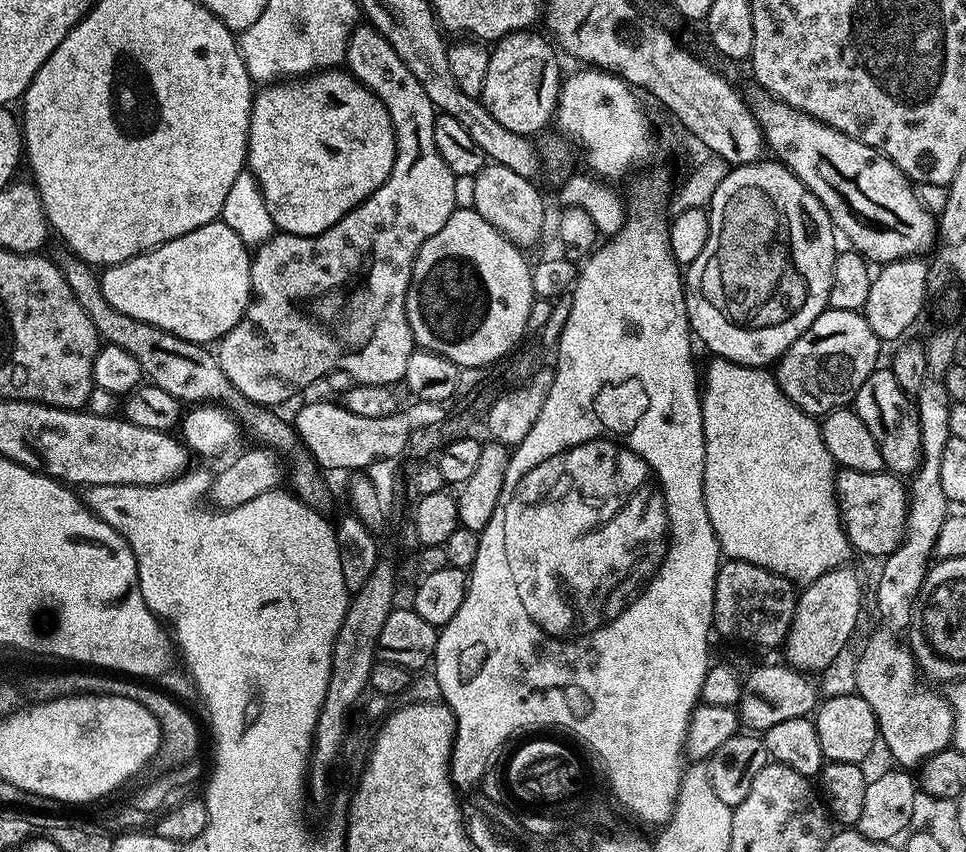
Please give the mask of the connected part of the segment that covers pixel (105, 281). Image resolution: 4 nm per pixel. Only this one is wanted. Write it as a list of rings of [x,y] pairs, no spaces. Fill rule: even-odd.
[[[217,218],[211,220],[206,226],[198,226],[198,230],[190,230],[190,234],[182,234],[170,242],[159,244],[157,248],[152,248],[148,252],[141,252],[139,256],[130,258],[121,264],[105,267],[99,273],[99,281],[101,292],[105,296],[105,302],[114,310],[129,315],[130,318],[140,319],[142,322],[166,330],[178,338],[190,341],[191,344],[208,346],[211,345],[211,340],[212,343],[218,342],[227,332],[234,330],[234,326],[238,326],[238,322],[244,317],[244,312],[252,299],[252,256],[250,255],[249,245],[244,244],[242,238],[238,238],[238,234],[234,234],[234,230],[230,230],[230,226],[224,224],[223,219]]]

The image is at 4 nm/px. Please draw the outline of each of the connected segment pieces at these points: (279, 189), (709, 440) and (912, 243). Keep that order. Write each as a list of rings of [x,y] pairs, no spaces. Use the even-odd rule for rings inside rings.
[[[320,70],[307,78],[297,79],[295,82],[276,82],[271,86],[255,93],[252,102],[252,117],[248,127],[248,158],[247,167],[250,169],[256,181],[260,183],[260,189],[266,202],[266,210],[270,210],[270,218],[273,225],[281,232],[289,232],[295,236],[317,236],[322,234],[330,226],[334,226],[338,221],[356,205],[361,204],[367,196],[378,186],[386,182],[390,170],[396,161],[396,135],[392,129],[392,119],[390,114],[384,109],[384,104],[377,98],[375,92],[365,88],[355,76],[344,70]]]
[[[723,358],[709,359],[708,373],[702,376],[702,399],[700,409],[704,419],[704,501],[710,526],[720,544],[720,551],[727,559],[745,560],[763,568],[777,572],[793,582],[811,582],[826,574],[831,568],[839,568],[850,553],[850,545],[840,522],[840,513],[834,497],[834,461],[826,450],[824,439],[820,436],[820,424],[808,413],[803,412],[793,400],[785,396],[776,377],[764,368],[748,368]]]
[[[775,98],[769,99],[769,104],[764,104],[755,113],[755,118],[764,132],[764,139],[775,159],[785,168],[794,173],[810,191],[822,202],[822,206],[832,219],[835,231],[841,237],[849,240],[851,247],[859,252],[865,260],[875,262],[883,266],[892,263],[893,260],[903,260],[920,251],[936,236],[938,224],[930,213],[920,203],[917,193],[907,176],[901,172],[898,166],[890,158],[880,153],[880,149],[871,148],[846,134],[842,134],[837,128],[829,124],[823,124],[796,108],[789,107]]]

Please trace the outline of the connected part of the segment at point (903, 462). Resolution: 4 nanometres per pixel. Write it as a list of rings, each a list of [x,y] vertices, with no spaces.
[[[876,369],[862,382],[856,391],[854,411],[862,422],[866,422],[866,430],[874,434],[874,442],[882,450],[885,469],[892,474],[907,472],[912,474],[920,465],[920,424],[913,401],[903,392],[902,386],[895,380],[889,369]]]

